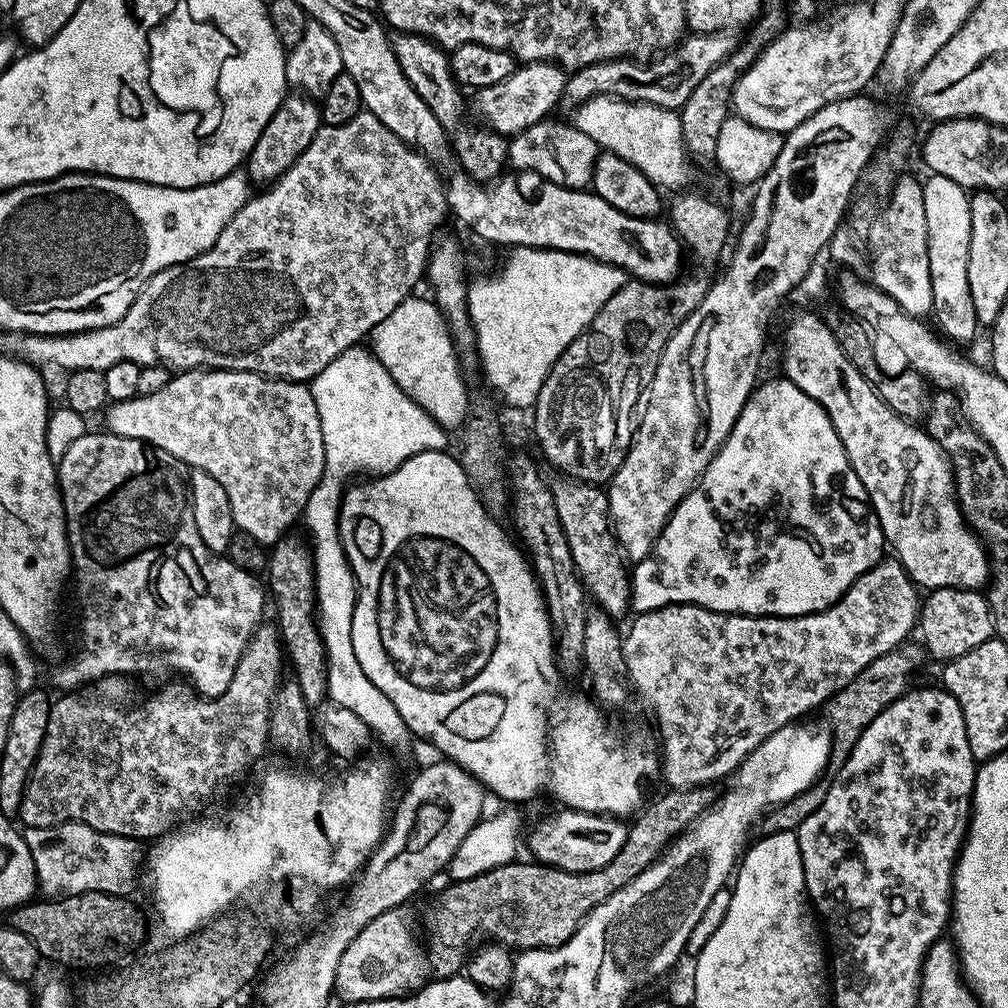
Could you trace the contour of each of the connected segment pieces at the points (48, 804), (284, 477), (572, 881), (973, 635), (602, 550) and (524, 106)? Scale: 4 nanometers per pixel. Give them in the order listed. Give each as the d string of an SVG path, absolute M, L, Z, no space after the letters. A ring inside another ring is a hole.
M264 622L253 632L242 658L234 670L234 678L230 678L230 686L226 686L226 690L220 696L211 698L201 696L193 691L187 683L179 682L180 684L166 685L161 692L154 693L149 700L144 700L141 704L134 705L133 708L119 708L118 705L111 704L108 700L120 700L127 694L129 681L123 676L105 676L103 680L96 681L95 690L92 691L97 690L97 692L92 692L89 696L80 696L84 694L60 694L60 697L55 697L52 700L50 722L46 722L46 734L42 742L42 750L38 754L35 766L32 767L32 773L20 803L19 823L24 828L57 828L60 824L85 824L95 832L127 836L129 840L137 842L145 842L144 840L152 842L165 834L171 833L181 822L192 818L187 818L187 816L194 815L211 796L216 796L223 788L238 783L259 762L260 755L264 752L264 743L267 745L270 740L272 697L275 696L276 689L282 683L280 671L283 668L286 668L286 664L282 657L282 641L277 625Z
M193 368L173 375L172 380L166 382L162 390L154 390L154 394L145 396L137 394L130 400L115 401L107 412L107 431L126 438L143 440L146 444L153 444L155 448L166 450L166 454L174 454L174 458L178 458L181 465L198 472L205 472L210 474L210 478L216 479L226 489L226 498L230 498L230 514L234 514L237 529L265 546L277 544L291 529L288 527L295 520L297 523L301 519L306 502L324 473L326 446L322 442L322 422L318 418L318 406L314 406L311 387L299 380L275 380L272 376L260 376L257 372L239 372L225 368Z
M701 786L665 791L665 796L658 797L653 804L651 801L631 821L622 850L618 850L618 854L598 870L564 872L546 864L513 862L486 870L486 874L478 874L469 880L449 883L449 888L442 889L436 901L424 912L424 932L428 935L426 963L435 979L461 975L473 947L472 939L479 932L484 938L509 950L557 948L565 944L594 906L606 902L610 894L634 882L642 870L667 852L668 845L676 837L712 807L712 790Z
M933 588L923 597L918 617L918 636L929 657L939 662L957 660L962 654L993 639L992 611L979 591L971 588Z
M571 478L556 479L560 480L553 479L550 484L554 506L558 510L558 522L566 534L566 542L570 546L570 554L580 583L590 593L591 599L609 616L619 618L629 615L632 581L629 569L627 567L624 569L625 561L610 527L607 491L603 487Z
M541 62L539 64L524 64L517 67L498 86L486 86L475 93L476 112L483 123L491 131L499 132L505 138L511 138L516 133L534 126L540 120L551 117L552 112L563 101L565 69L556 62Z

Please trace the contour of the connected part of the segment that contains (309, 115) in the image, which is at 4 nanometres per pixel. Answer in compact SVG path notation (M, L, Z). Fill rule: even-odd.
M303 94L285 95L278 110L270 118L270 122L266 122L260 135L260 141L248 154L246 175L249 181L253 185L271 185L291 164L298 162L302 150L306 150L306 146L314 142L314 134L318 134L321 126L320 105L313 97Z

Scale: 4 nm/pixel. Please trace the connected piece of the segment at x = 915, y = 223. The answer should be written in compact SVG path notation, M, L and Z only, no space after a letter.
M904 174L891 186L888 201L877 211L869 230L867 263L872 266L871 283L885 292L909 316L924 318L931 313L930 263L927 253L927 226L923 183Z

